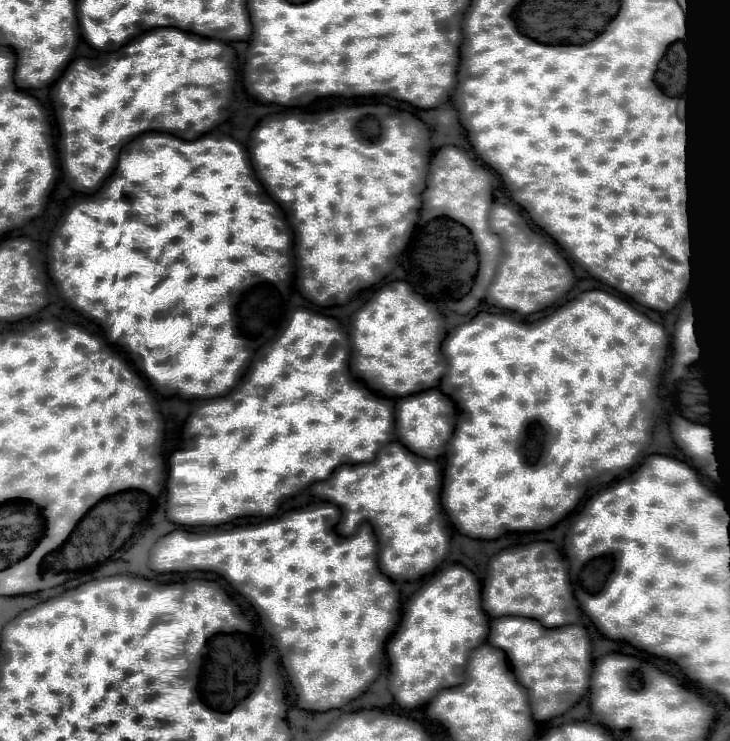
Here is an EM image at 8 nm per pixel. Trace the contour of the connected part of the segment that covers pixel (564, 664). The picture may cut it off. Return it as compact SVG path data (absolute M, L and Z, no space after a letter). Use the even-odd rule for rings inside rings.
M505 615L491 621L489 643L507 653L515 669L517 681L529 693L533 717L537 721L547 721L551 717L563 715L587 693L593 663L591 663L591 639L585 627L565 625L547 629L537 619Z

